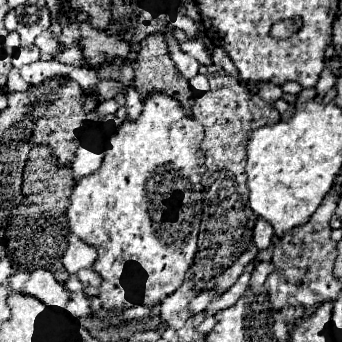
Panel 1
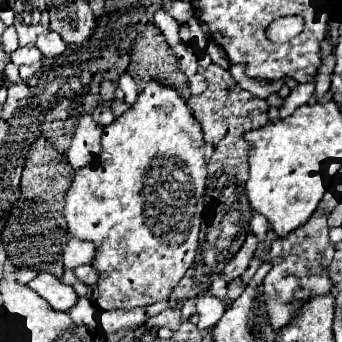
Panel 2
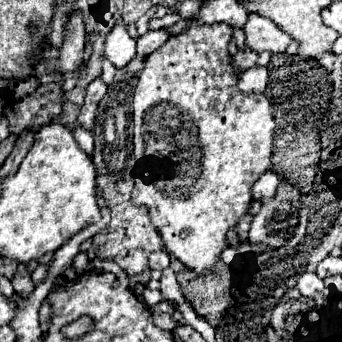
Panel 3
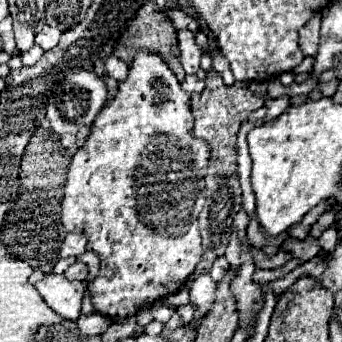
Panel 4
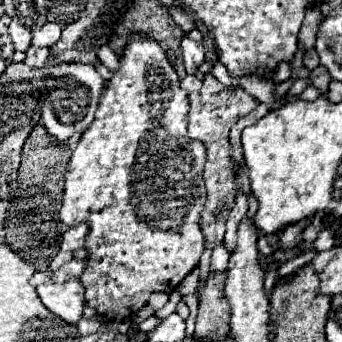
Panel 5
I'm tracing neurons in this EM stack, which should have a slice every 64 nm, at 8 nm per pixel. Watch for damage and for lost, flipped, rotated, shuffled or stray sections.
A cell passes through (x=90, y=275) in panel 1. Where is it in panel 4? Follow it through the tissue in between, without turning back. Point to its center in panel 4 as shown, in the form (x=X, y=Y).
(x=78, y=271)

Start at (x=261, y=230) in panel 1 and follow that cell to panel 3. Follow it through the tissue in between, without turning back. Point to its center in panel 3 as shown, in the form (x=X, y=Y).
(x=85, y=140)

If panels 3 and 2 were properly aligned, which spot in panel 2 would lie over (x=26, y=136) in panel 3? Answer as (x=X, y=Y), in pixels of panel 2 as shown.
(x=310, y=226)

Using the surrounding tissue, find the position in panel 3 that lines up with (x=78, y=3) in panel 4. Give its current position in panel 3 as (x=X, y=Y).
(x=286, y=324)

